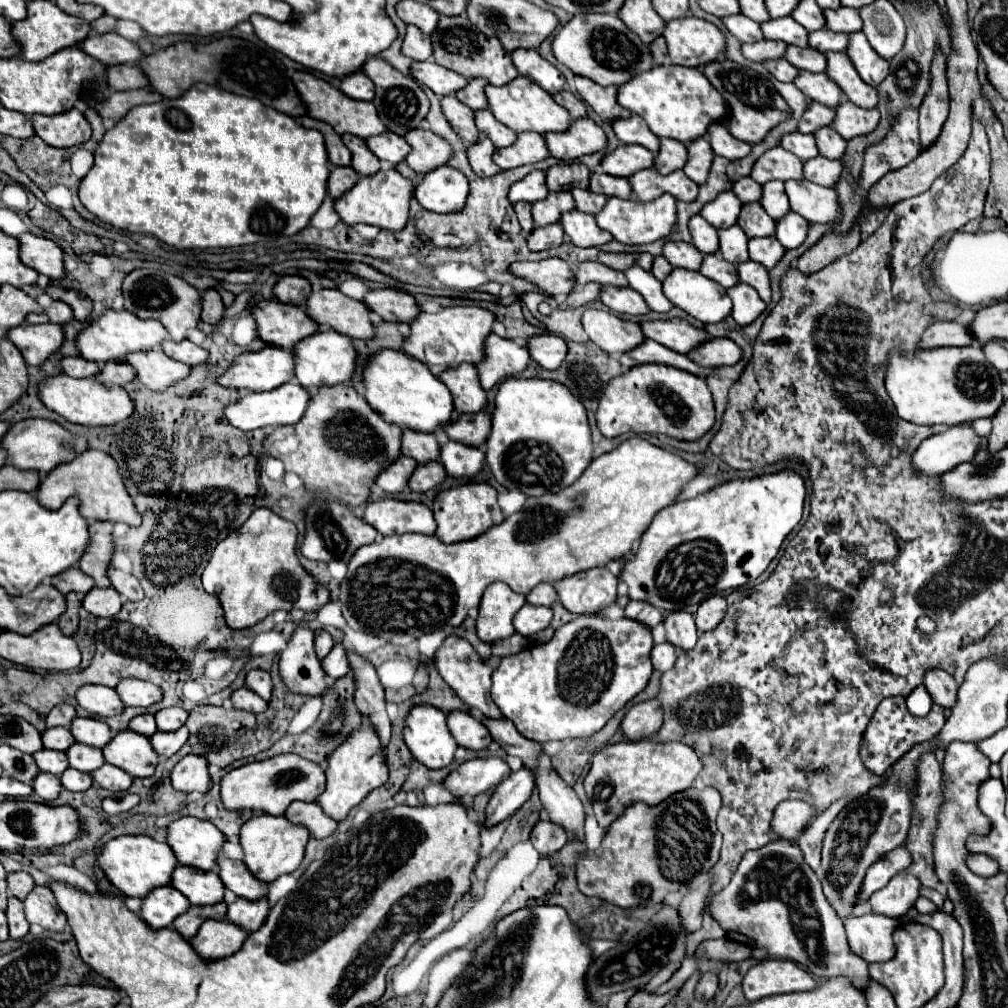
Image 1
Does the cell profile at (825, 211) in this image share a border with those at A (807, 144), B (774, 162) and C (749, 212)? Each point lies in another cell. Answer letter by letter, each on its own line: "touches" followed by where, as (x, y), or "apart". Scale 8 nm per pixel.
A: apart
B: touches (793, 179)
C: apart

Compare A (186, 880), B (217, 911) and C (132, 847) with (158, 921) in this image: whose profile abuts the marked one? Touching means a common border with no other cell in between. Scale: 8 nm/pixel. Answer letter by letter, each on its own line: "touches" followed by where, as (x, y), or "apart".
A: touches (182, 893)
B: touches (182, 914)
C: touches (154, 889)

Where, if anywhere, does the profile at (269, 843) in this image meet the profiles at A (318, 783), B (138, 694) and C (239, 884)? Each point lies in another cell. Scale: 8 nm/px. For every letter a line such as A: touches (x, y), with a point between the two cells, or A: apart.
A: touches (268, 813)
B: apart
C: touches (255, 875)

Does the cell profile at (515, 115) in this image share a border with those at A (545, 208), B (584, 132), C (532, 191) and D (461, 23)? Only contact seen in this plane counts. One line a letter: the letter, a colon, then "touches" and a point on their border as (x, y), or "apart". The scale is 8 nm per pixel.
A: apart
B: touches (558, 131)
C: apart
D: touches (505, 83)

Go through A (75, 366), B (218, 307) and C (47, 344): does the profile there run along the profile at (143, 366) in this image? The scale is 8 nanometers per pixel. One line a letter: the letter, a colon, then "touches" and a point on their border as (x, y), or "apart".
A: apart
B: apart
C: apart

